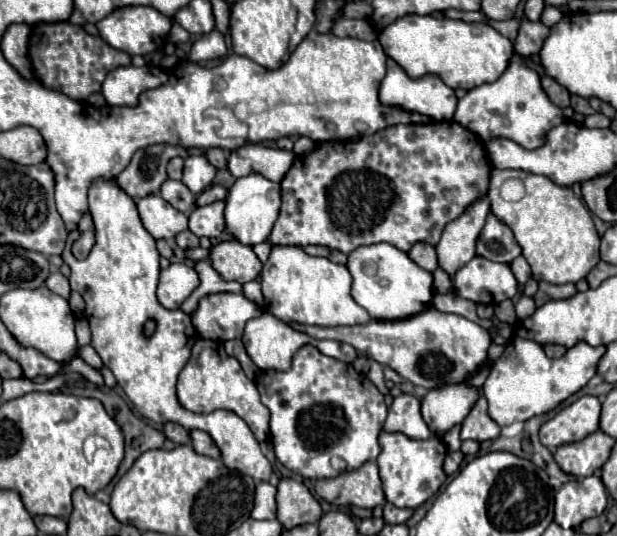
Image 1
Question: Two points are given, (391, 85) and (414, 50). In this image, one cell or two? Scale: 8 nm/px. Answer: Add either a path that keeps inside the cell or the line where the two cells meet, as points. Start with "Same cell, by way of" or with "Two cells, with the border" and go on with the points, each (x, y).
Two cells, with the border (388, 58), (395, 61), (411, 79), (420, 79), (425, 75), (433, 74), (434, 76), (437, 75), (445, 85), (455, 90)

